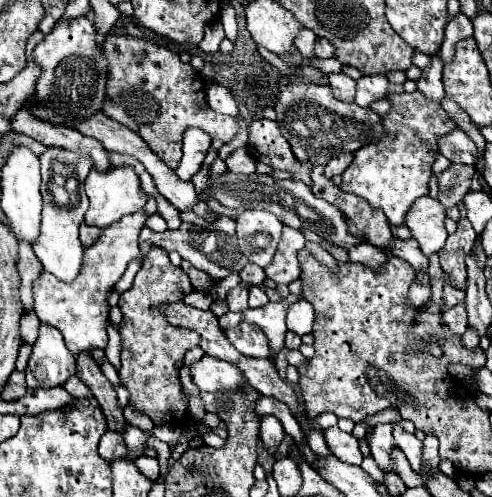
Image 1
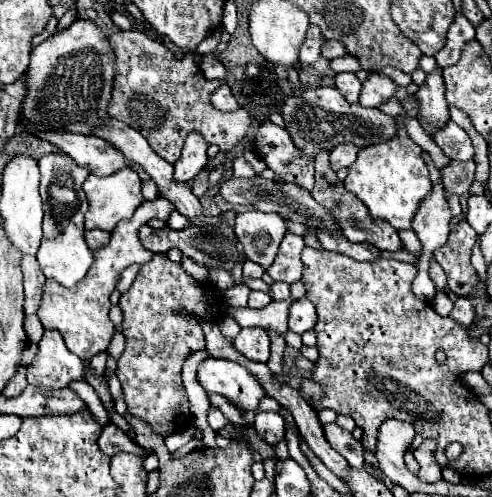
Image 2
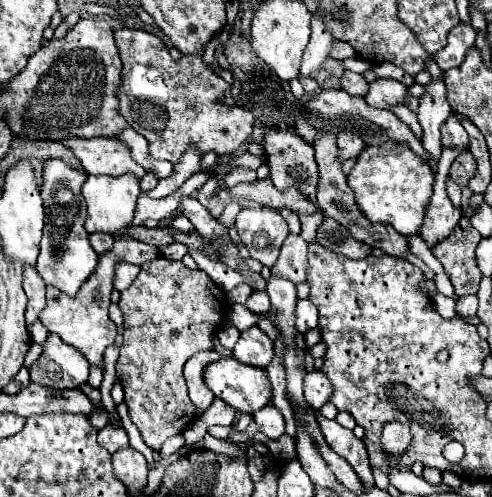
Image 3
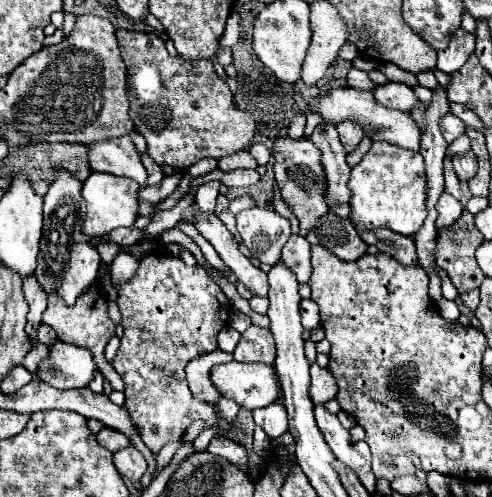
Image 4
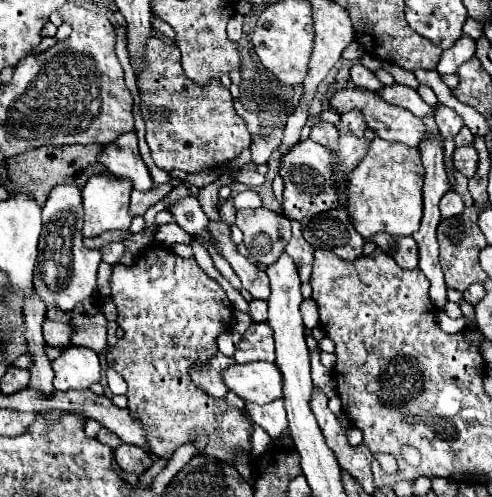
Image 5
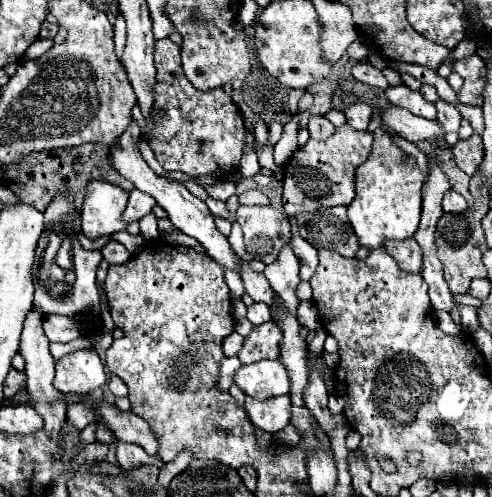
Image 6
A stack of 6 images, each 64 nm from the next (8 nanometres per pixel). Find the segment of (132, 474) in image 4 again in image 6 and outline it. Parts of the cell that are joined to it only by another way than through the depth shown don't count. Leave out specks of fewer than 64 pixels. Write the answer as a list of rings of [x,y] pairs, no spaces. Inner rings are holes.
[[[116,442],[116,458],[118,464],[126,470],[140,468],[140,466],[154,466],[158,464],[156,456],[148,456],[138,444],[126,444],[126,442]]]

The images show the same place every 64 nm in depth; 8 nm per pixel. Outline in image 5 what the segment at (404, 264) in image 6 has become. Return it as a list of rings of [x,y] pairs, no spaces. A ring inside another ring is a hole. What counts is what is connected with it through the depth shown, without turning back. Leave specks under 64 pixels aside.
[[[380,232],[380,236],[372,236],[372,242],[380,250],[390,254],[400,268],[406,270],[418,268],[418,246],[412,236],[388,236]]]

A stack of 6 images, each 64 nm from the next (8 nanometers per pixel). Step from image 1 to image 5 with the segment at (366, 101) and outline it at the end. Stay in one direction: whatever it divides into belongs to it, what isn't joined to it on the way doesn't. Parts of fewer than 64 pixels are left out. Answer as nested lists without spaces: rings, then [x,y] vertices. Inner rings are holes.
[[[392,84],[392,86],[384,86],[380,88],[380,98],[388,104],[394,104],[394,106],[400,106],[408,112],[412,112],[414,116],[422,118],[422,116],[428,116],[428,114],[434,114],[434,108],[428,106],[420,94],[408,86],[402,86],[402,84]]]

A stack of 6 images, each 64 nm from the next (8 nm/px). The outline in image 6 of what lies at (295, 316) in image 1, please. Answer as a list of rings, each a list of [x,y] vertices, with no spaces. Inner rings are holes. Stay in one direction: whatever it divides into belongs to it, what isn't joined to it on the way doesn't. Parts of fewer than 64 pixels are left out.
[[[302,302],[298,306],[298,320],[302,326],[306,326],[308,330],[316,330],[320,316],[318,316],[318,308],[314,306],[314,302]]]

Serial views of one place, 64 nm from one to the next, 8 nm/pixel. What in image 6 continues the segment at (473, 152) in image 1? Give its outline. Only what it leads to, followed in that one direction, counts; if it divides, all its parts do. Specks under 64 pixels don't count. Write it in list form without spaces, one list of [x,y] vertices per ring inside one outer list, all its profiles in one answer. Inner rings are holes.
[[[438,100],[436,102],[436,108],[438,108],[436,120],[444,128],[444,132],[456,132],[460,128],[460,122],[462,122],[460,112],[452,104],[448,104],[444,100]]]

